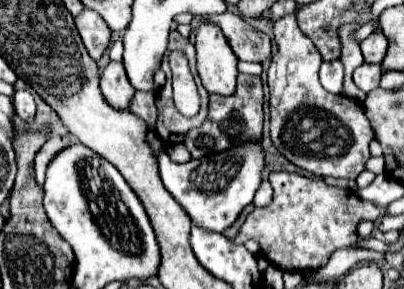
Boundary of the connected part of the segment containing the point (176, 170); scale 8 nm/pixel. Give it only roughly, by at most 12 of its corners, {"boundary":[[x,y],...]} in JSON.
{"boundary":[[263,144],[187,164],[165,146],[165,188],[195,226],[227,230],[263,180]]}

